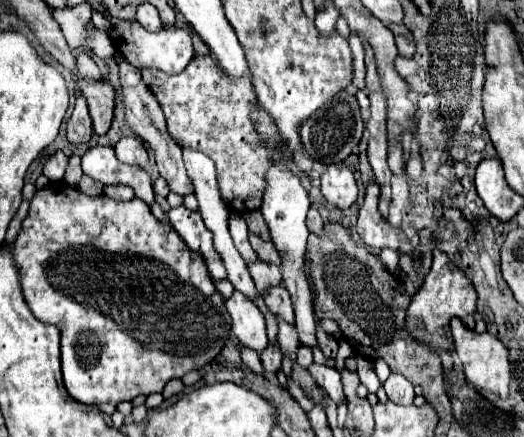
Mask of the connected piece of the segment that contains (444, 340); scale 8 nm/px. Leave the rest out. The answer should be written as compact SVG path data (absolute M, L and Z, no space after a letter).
M433 250L433 266L431 272L425 276L423 286L417 290L417 294L411 298L411 304L407 308L407 320L411 326L413 336L431 346L433 350L437 348L445 348L451 350L453 348L453 338L451 338L451 330L449 330L449 320L451 318L461 318L465 322L465 326L475 328L475 302L477 302L477 292L471 284L471 280L465 276L463 270L459 270L445 252L441 250Z

